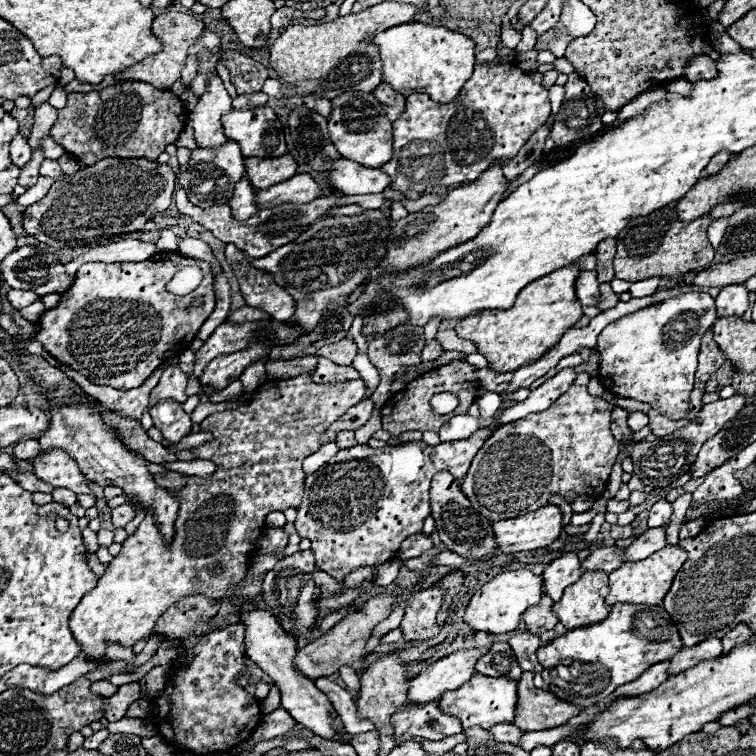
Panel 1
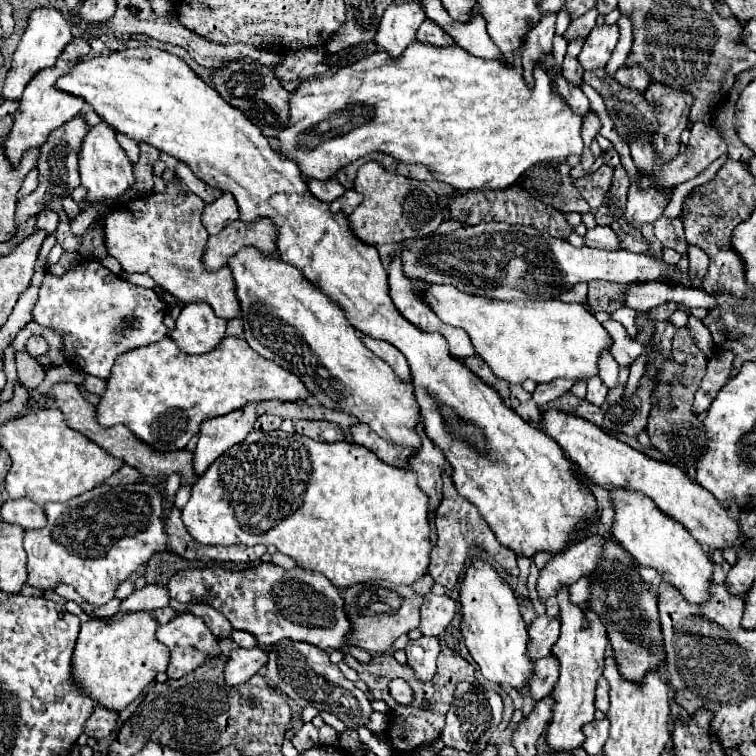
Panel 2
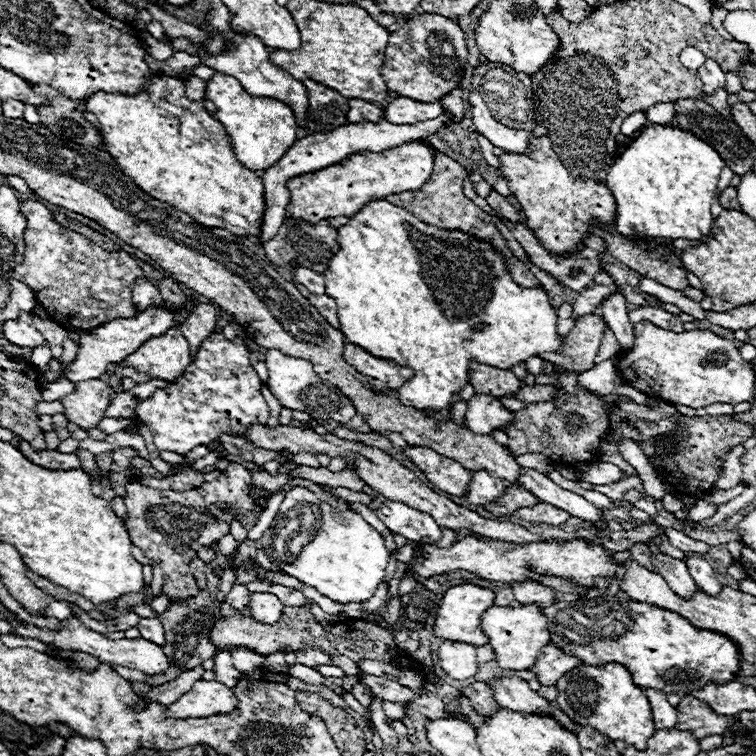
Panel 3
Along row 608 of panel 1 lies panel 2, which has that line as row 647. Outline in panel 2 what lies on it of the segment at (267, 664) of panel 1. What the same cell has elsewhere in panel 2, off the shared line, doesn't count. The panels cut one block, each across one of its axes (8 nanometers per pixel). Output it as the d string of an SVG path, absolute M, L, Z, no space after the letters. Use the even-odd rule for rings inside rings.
M254 646L250 650L246 648L236 648L232 650L226 668L224 668L224 678L226 684L230 686L238 686L244 684L246 680L250 680L264 664L268 662L268 650Z

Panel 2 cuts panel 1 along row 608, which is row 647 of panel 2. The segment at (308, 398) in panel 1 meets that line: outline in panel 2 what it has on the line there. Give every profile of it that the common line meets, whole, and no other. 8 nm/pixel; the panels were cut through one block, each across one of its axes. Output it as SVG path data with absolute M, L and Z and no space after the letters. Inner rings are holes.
M166 606L152 612L118 612L108 620L92 618L84 622L72 654L72 680L76 686L106 710L124 710L142 694L158 672L166 670L170 654L168 648L156 640L156 628L162 622L170 622L174 616L176 610Z

